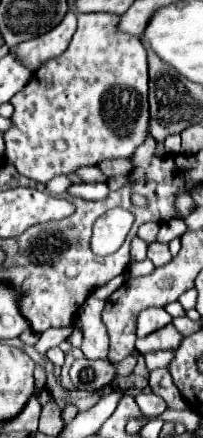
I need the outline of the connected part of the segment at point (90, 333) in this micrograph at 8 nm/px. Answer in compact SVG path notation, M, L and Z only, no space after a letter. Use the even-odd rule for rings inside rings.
M102 287L96 289L78 311L80 331L84 335L80 349L84 357L90 359L106 359L110 347L108 331L102 322L102 311L109 297L100 297L100 289Z

